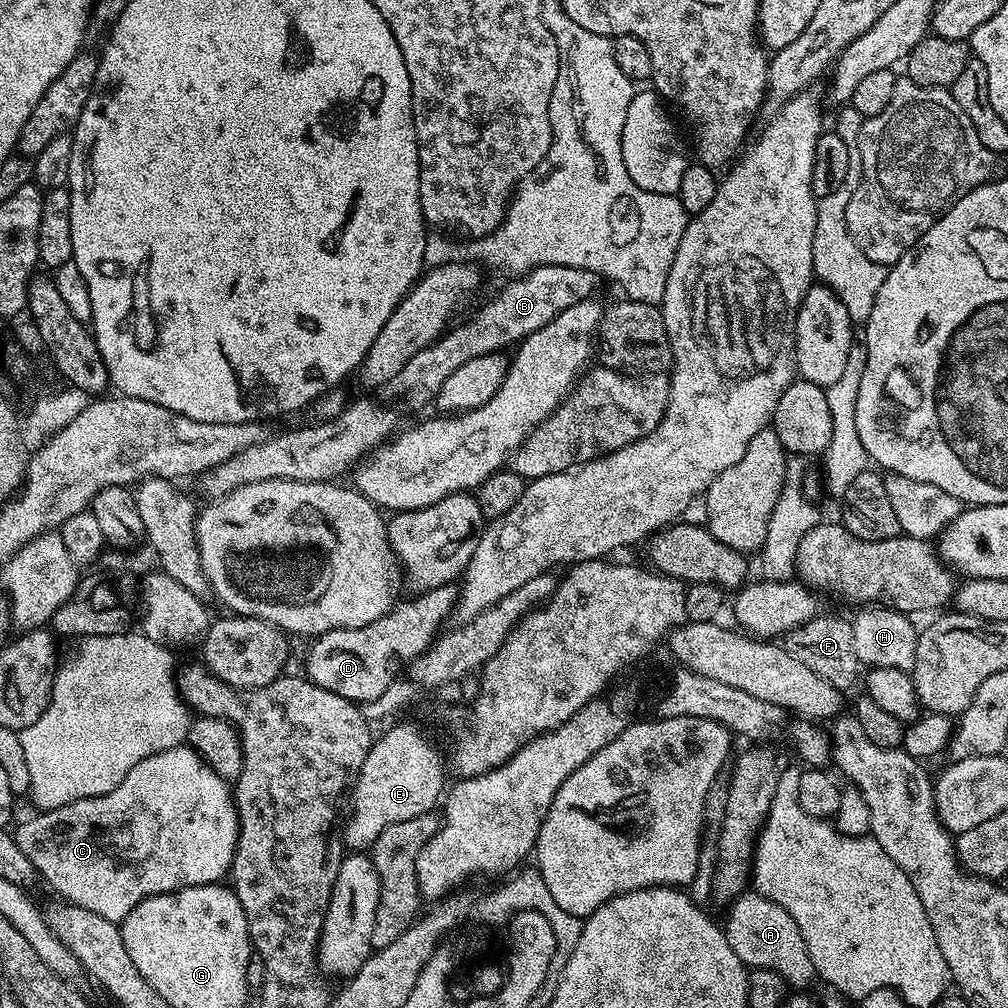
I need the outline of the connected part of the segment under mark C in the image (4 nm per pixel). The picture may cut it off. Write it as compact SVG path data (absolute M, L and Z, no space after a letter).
M187 746L162 750L140 760L110 794L82 798L66 806L41 811L14 828L18 850L30 858L39 879L45 880L61 901L82 906L107 920L122 921L148 896L177 888L219 884L229 875L240 823L229 781L215 772Z

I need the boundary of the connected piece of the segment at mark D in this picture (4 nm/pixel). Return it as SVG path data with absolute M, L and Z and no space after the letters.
M455 583L443 584L416 594L413 600L399 603L382 618L370 622L361 628L339 628L315 637L308 648L308 657L304 660L303 671L312 683L330 690L342 698L364 705L384 695L386 688L401 675L402 669L409 662L417 660L432 647L438 633L445 627L444 619L453 615L458 599L458 588Z

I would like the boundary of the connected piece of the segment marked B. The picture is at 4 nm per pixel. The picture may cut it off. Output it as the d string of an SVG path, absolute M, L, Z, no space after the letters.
M555 264L554 266L538 266L534 270L525 272L522 276L509 279L507 283L508 285L493 300L486 301L465 324L460 324L457 328L449 327L440 339L434 341L430 346L418 350L418 354L414 354L414 358L410 358L410 362L406 362L406 366L402 366L398 375L393 377L390 387L398 395L404 396L405 402L410 407L424 408L427 404L431 405L436 399L438 390L442 390L442 382L446 382L446 378L450 378L450 374L454 374L454 370L458 370L458 366L462 366L465 362L470 362L482 354L507 349L507 344L519 345L520 341L525 340L530 334L534 334L534 330L542 330L542 326L549 324L554 318L558 318L558 314L562 314L562 310L583 300L593 299L597 295L595 292L598 278L585 268Z

